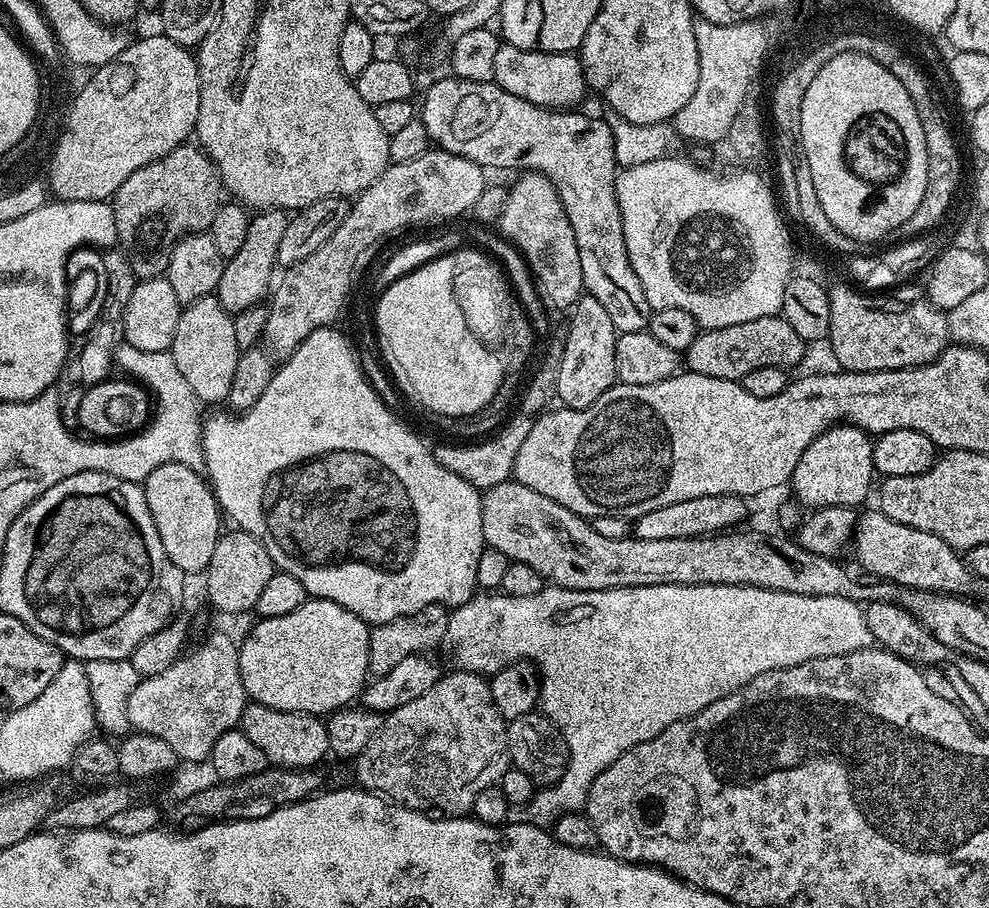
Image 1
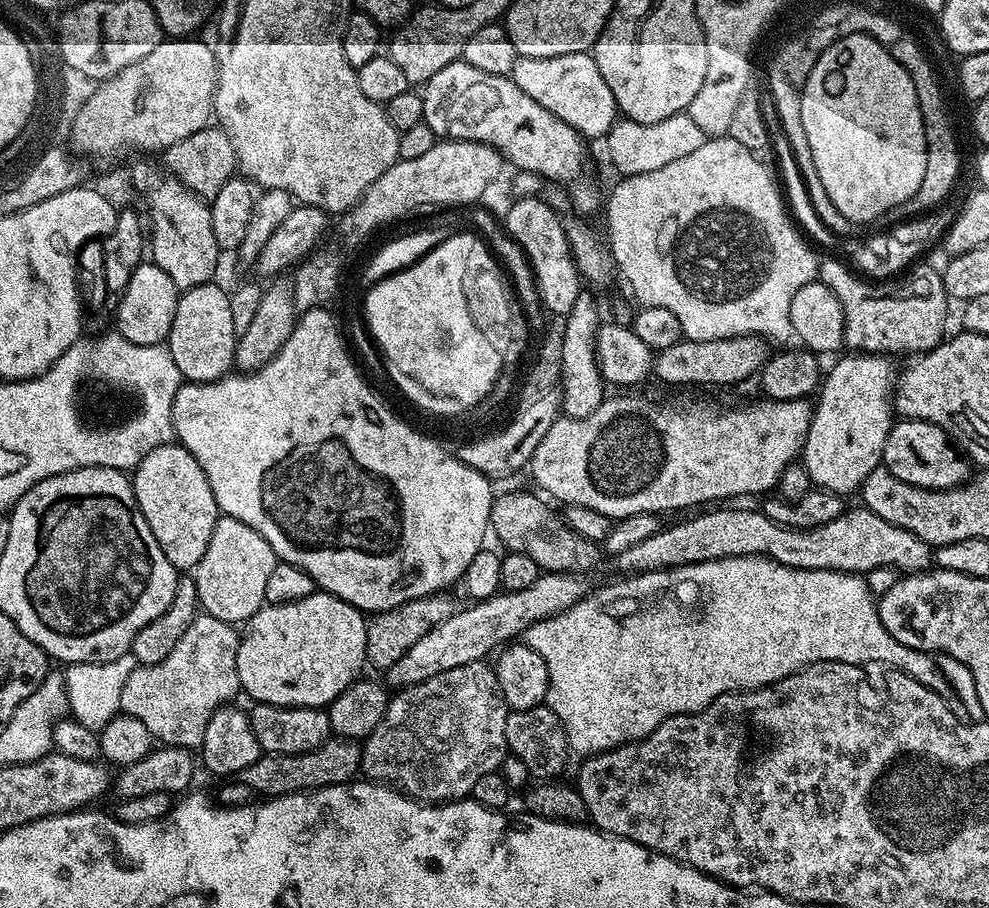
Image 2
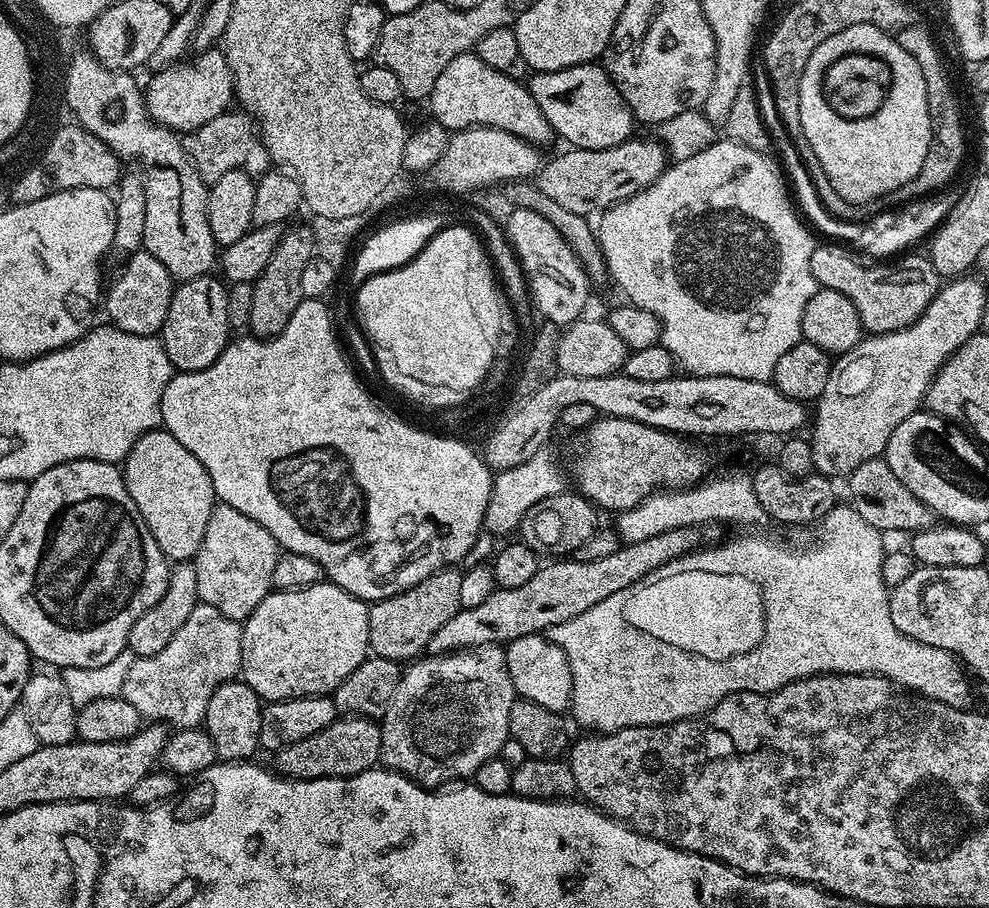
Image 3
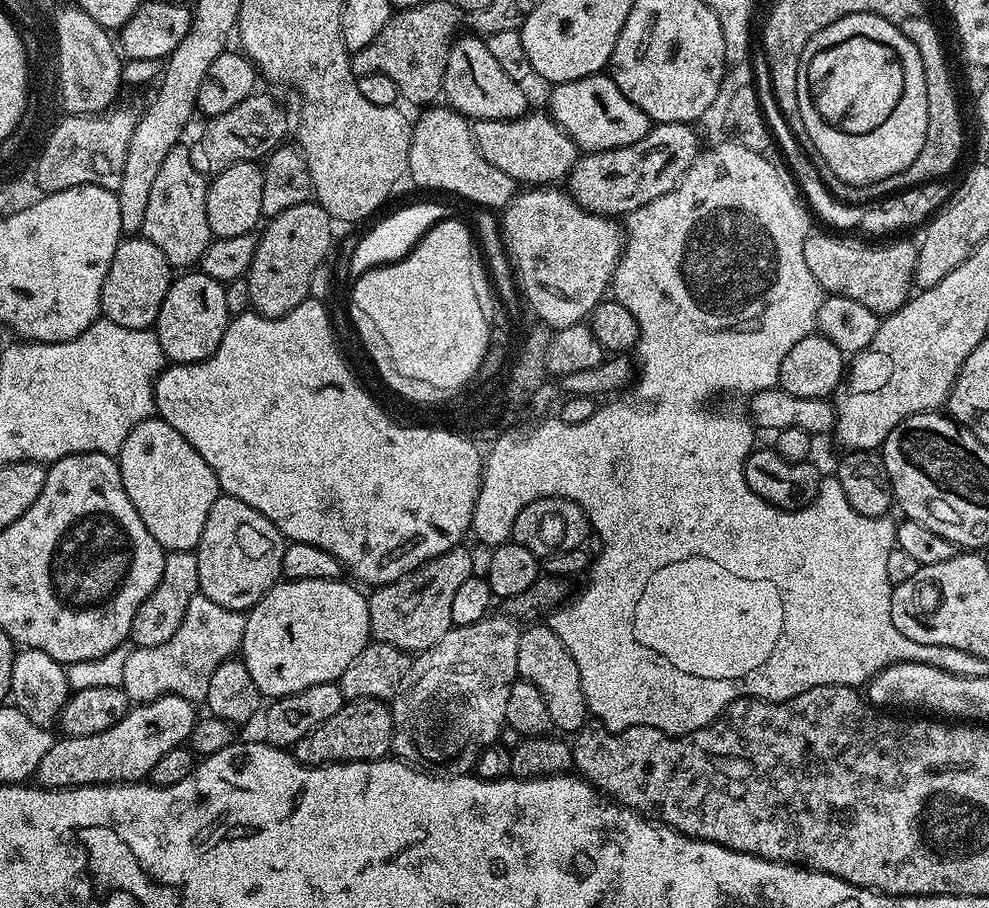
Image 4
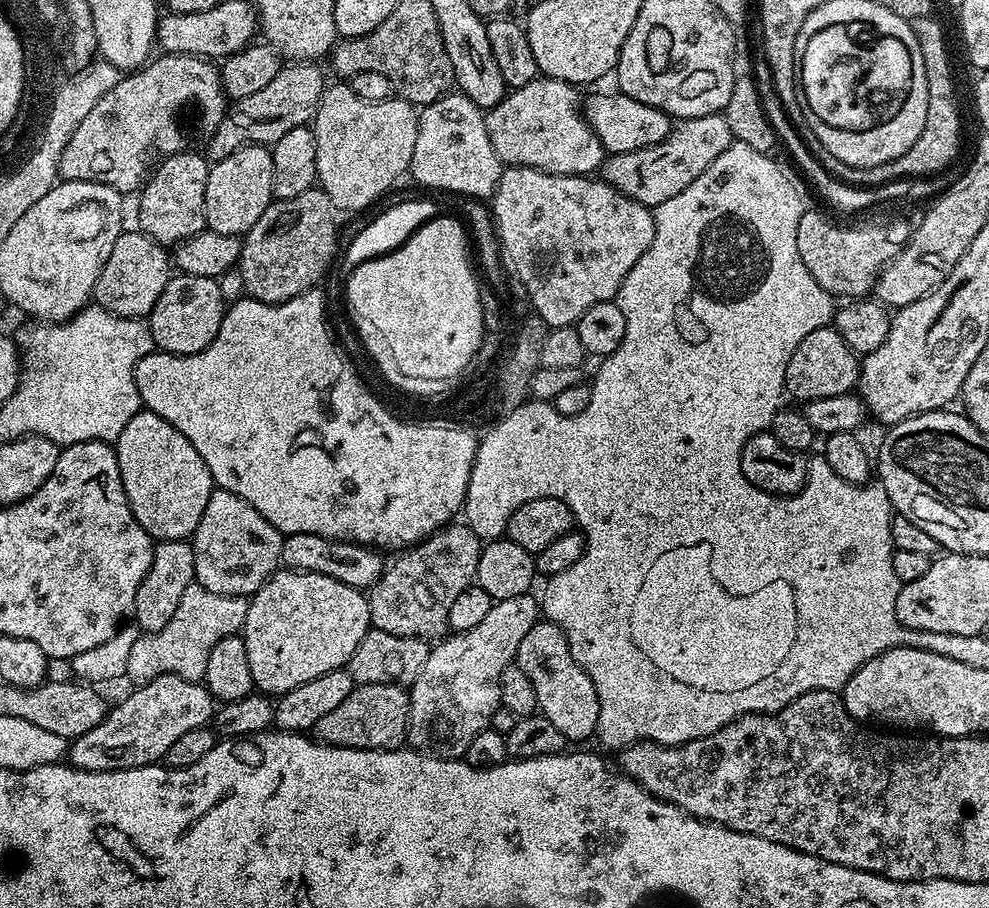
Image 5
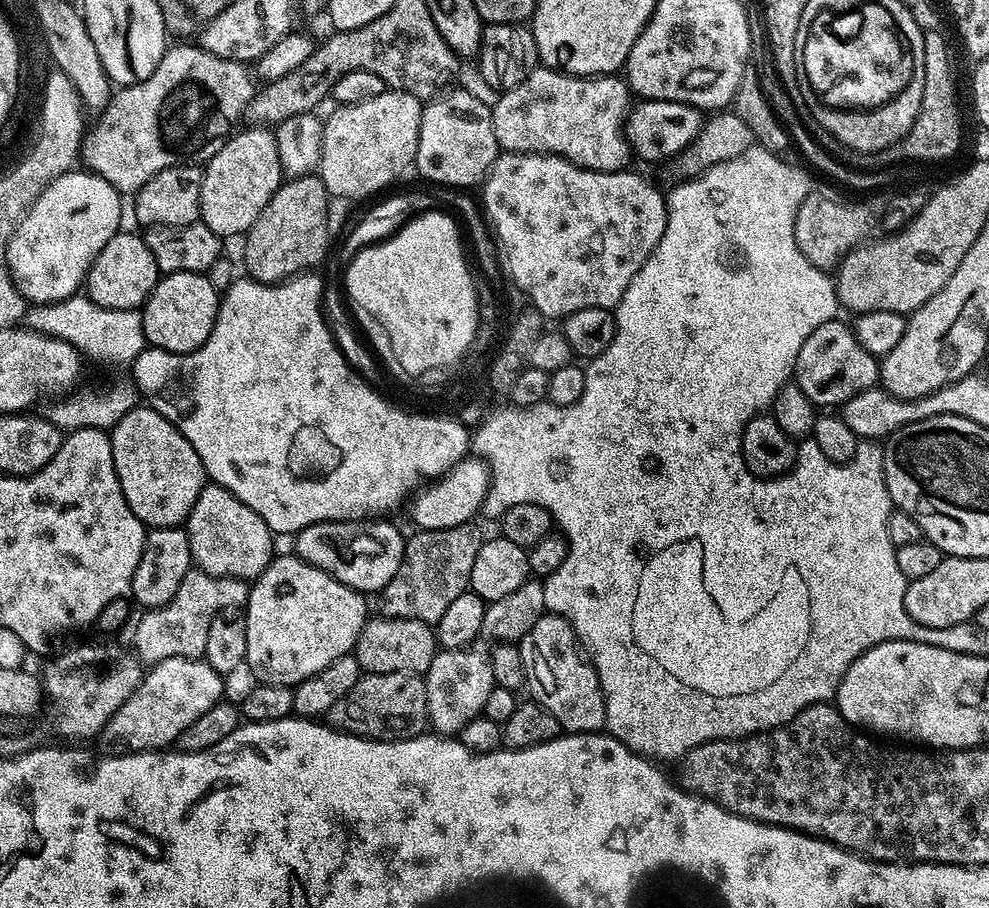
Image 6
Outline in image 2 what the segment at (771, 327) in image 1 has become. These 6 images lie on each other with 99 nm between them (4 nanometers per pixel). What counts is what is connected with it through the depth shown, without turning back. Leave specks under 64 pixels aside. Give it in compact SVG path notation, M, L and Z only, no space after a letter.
M731 336L721 340L685 340L681 339L674 346L655 353L652 370L655 379L664 384L740 384L757 375L764 367L770 355L769 345L759 336Z

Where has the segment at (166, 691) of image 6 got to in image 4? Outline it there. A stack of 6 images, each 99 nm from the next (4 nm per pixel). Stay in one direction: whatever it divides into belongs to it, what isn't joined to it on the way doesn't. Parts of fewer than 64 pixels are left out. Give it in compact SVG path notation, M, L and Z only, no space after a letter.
M159 696L153 700L145 700L129 707L128 712L110 730L102 730L102 734L86 734L85 736L65 736L53 739L50 750L46 750L46 758L38 762L34 780L41 788L77 788L91 784L138 784L147 781L150 770L170 750L181 747L188 735L194 730L198 719L197 705L181 696Z

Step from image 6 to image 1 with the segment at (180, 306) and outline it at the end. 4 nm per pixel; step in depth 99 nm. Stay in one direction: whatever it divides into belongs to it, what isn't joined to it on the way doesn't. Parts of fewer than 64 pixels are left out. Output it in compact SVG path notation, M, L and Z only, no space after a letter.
M214 294L203 296L181 307L178 327L174 329L174 342L170 349L174 366L178 366L182 378L186 378L190 390L194 390L197 401L205 405L227 401L230 382L234 382L234 370L242 349L238 342L234 342L232 317L233 313L227 312Z

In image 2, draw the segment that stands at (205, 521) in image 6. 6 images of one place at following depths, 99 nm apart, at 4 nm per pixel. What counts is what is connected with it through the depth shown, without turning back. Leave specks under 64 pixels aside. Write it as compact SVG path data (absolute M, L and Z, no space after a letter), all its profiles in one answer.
M221 515L214 526L214 534L210 534L210 546L206 546L202 562L198 562L194 569L196 602L203 615L233 626L243 625L264 607L266 586L277 562L274 550L270 550L270 542L266 542L258 530L250 530L250 526L238 522L238 518Z

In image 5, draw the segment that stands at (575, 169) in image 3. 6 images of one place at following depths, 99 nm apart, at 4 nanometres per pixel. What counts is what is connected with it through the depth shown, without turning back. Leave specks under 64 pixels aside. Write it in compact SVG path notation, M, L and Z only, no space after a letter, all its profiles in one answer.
M723 114L680 120L669 136L662 138L662 142L654 142L654 146L611 153L602 165L602 179L634 198L634 202L654 210L662 202L674 198L674 194L682 194L682 190L686 190L686 186L690 186L690 182L694 182L694 178L698 178L698 174L732 143L732 131Z

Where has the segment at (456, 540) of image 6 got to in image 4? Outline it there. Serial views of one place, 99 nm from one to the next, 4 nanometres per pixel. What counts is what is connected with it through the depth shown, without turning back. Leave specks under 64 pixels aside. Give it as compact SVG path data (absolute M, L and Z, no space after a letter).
M457 546L430 562L419 564L402 578L379 585L373 591L376 593L368 596L371 639L398 646L409 654L425 652L434 646L434 642L438 642L438 638L442 638L442 634L453 628L450 609L454 593L460 589L462 582L466 582L466 578L473 575L471 554L464 546Z

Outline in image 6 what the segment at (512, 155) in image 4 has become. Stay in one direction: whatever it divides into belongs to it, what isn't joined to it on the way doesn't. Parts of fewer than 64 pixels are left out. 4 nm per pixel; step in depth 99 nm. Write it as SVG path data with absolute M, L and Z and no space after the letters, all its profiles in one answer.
M538 66L525 80L518 82L518 86L503 93L497 104L491 105L496 147L504 152L542 152L561 156L580 168L599 172L623 172L629 167L628 159L634 156L624 131L624 121L628 119L630 111L628 96L630 89L627 79L619 75L567 76L565 72Z

